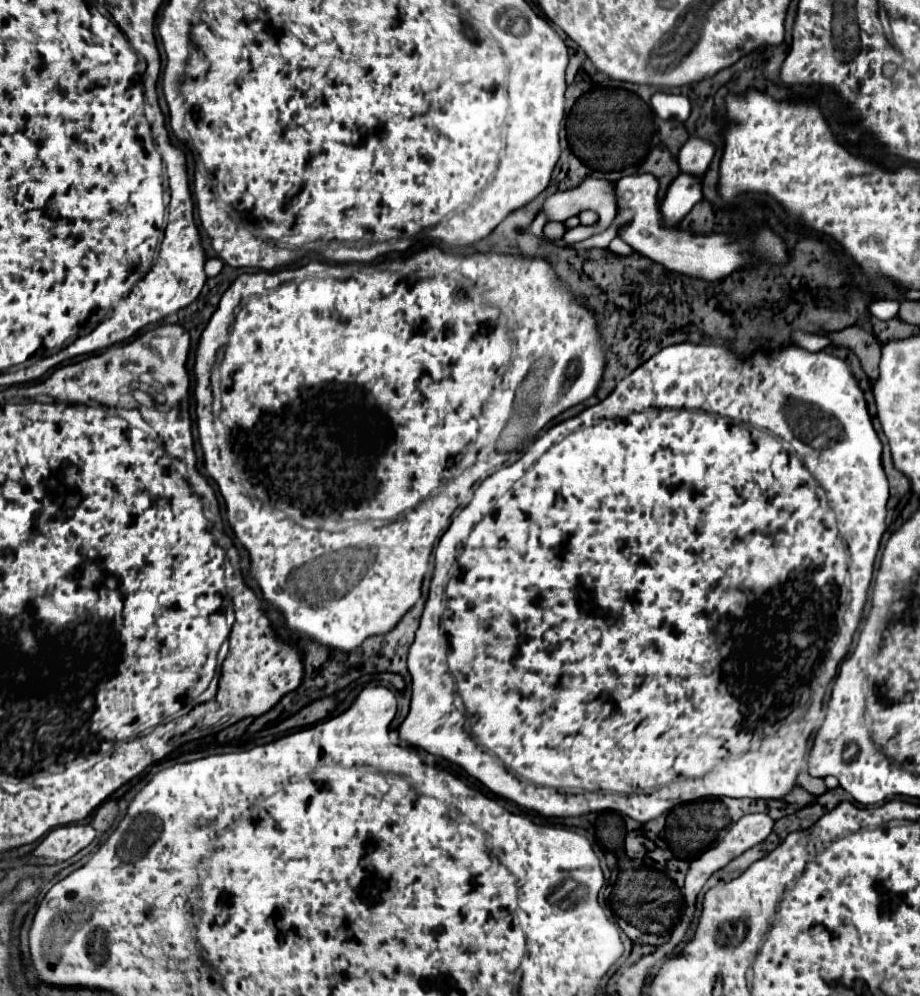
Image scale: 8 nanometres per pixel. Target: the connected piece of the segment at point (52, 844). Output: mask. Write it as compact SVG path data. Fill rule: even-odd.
M71 823L53 829L35 849L39 857L51 857L55 861L65 861L77 851L87 847L95 839L95 829L89 823Z

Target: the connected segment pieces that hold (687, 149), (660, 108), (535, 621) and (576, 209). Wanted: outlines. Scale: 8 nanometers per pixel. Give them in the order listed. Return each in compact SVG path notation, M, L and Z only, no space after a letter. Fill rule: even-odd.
M689 139L681 151L679 151L679 157L677 157L677 163L679 163L679 169L681 173L687 173L687 175L693 175L693 177L701 177L711 159L713 159L713 145L703 141L703 139Z
M657 91L651 97L651 107L661 119L685 121L691 113L691 105L685 95L673 95L673 93L661 93L661 91Z
M679 343L665 347L631 375L623 377L605 401L551 427L529 445L515 467L503 467L481 481L473 501L451 521L435 549L437 563L431 593L407 657L413 693L409 713L399 727L399 737L427 753L457 763L497 796L511 799L520 807L545 817L575 817L611 809L639 823L647 823L671 811L677 803L701 798L781 799L797 785L809 751L809 737L823 718L821 708L830 682L848 654L851 639L863 617L875 555L885 531L887 499L889 485L881 467L881 441L871 425L865 397L845 361L825 351L811 353L797 345L767 349L761 343L749 359L741 359L733 349L717 343ZM455 561L459 563L459 571L451 577ZM847 573L851 579L849 589L845 585ZM797 671L813 673L809 689L791 689L793 683L809 681L809 675L803 679L795 675ZM451 675L455 677L457 695L467 709L465 717L453 703ZM465 719L479 745L467 735ZM779 749L783 751L781 755L777 755Z
M585 179L575 189L551 195L543 205L543 211L549 221L565 221L585 209L595 211L599 217L613 215L609 217L613 221L617 213L613 199L613 183L601 179Z

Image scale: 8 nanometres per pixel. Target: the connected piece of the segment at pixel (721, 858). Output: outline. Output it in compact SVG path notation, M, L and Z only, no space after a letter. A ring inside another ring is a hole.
M751 813L751 815L745 815L741 817L725 835L725 839L721 839L715 847L711 847L709 851L705 851L701 857L697 857L695 861L691 861L689 865L689 871L687 871L687 877L685 877L685 903L695 903L701 887L705 885L705 881L715 873L719 871L721 867L725 867L731 859L739 857L741 853L745 853L747 849L759 845L761 841L767 839L767 835L771 833L771 817L767 813Z

